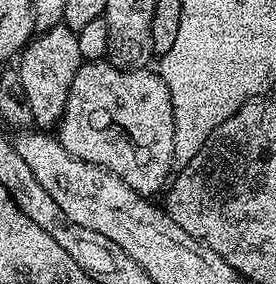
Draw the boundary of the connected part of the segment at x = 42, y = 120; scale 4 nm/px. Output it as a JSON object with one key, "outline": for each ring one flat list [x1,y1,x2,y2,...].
{"outline":[[63,23,37,34,22,49,16,68,32,110,34,125,39,130,57,126,67,105,68,89,83,62,77,34]]}

